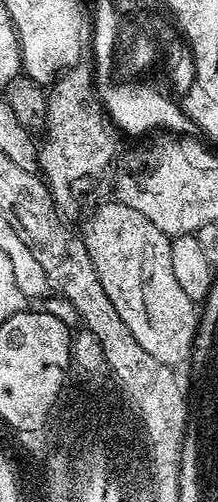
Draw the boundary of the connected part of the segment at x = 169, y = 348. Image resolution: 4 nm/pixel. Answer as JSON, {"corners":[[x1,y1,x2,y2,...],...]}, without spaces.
{"corners":[[121,202,102,204,86,220,80,229,82,244,88,250,88,258,92,258,92,266,96,266,96,274,108,298,112,298,112,306,124,318,124,326,132,330,132,338,156,358,156,362,165,359,181,359,187,346,193,346,198,337,199,309,196,301,184,294,180,282,176,282,176,274,172,271,171,237,166,236,159,228,152,226,144,214,132,210,132,206]]}

